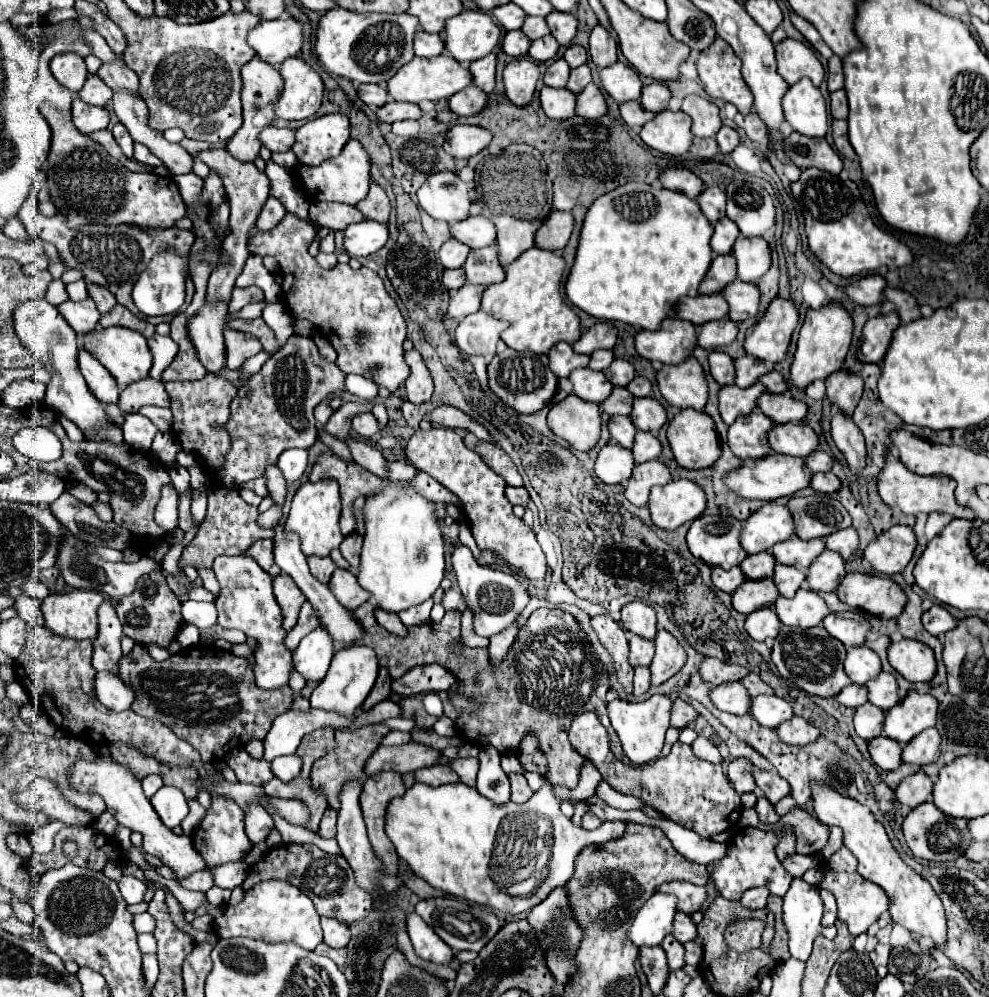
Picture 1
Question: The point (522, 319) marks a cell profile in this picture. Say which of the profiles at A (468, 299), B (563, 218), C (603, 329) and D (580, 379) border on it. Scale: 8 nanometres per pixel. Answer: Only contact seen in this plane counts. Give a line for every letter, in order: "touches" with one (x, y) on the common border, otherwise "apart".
A: touches (481, 298)
B: touches (547, 249)
C: touches (578, 339)
D: apart

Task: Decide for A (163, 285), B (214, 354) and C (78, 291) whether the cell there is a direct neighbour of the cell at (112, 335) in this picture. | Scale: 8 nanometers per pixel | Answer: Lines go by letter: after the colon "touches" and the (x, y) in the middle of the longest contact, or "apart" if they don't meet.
A: apart
B: apart
C: apart

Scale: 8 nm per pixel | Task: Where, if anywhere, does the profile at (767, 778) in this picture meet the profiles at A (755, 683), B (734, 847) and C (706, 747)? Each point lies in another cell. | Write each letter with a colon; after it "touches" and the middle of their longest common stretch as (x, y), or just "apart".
A: apart
B: apart
C: apart

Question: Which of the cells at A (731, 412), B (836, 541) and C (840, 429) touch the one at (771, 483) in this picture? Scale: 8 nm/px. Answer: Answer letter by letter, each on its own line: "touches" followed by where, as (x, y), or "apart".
A: apart
B: apart
C: apart

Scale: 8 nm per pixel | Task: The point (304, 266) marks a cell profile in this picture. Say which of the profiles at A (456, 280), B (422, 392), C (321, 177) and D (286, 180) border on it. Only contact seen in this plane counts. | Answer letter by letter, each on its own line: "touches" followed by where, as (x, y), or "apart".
A: apart
B: touches (408, 368)
C: apart
D: touches (296, 215)

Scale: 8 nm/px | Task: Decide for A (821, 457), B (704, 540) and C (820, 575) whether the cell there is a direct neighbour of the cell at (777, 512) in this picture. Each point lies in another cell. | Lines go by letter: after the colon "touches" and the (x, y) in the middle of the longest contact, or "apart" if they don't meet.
A: apart
B: touches (738, 540)
C: apart

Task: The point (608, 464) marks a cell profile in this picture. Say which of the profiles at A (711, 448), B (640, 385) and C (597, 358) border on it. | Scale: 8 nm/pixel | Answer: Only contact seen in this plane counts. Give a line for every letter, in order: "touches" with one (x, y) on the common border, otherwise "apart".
A: apart
B: apart
C: apart

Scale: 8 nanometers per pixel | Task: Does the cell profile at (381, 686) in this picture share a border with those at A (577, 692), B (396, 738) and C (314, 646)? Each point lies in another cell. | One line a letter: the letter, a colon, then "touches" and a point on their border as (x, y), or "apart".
A: touches (388, 672)
B: apart
C: apart

